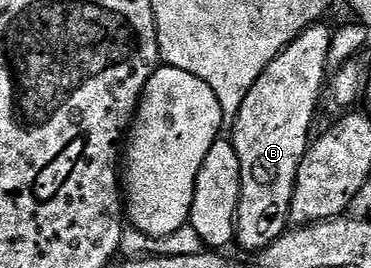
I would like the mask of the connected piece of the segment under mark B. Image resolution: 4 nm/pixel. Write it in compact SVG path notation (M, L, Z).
M317 24L303 30L291 44L278 52L278 56L274 56L274 60L270 60L270 64L266 64L266 72L262 72L262 76L258 76L258 80L254 80L254 88L250 88L250 92L246 92L246 100L242 100L242 108L238 112L236 121L231 123L230 130L232 130L232 135L230 135L230 141L234 152L238 152L238 164L240 165L240 199L238 200L238 212L236 213L236 237L234 242L237 247L240 245L244 250L262 251L271 242L281 238L284 235L284 231L289 229L290 219L288 213L290 212L290 204L294 196L294 184L298 176L298 168L306 156L310 139L314 134L314 129L312 130L312 117L316 114L316 105L320 102L320 94L322 98L322 93L325 91L326 75L329 73L328 57L330 56L330 44L332 43L334 30L333 27L330 28L324 25Z

